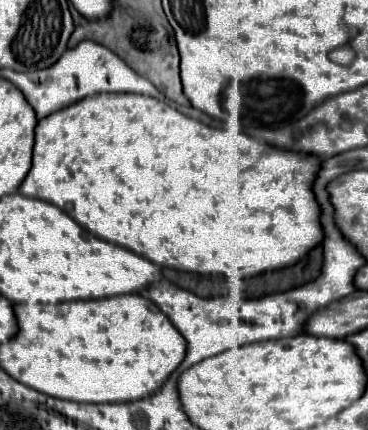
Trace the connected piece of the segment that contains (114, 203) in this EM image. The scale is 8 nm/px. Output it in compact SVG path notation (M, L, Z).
M101 93L85 97L65 109L59 109L51 117L39 119L35 127L35 145L33 145L33 165L23 179L19 193L27 197L35 197L47 203L57 205L61 211L65 211L73 221L77 221L83 229L87 229L91 235L115 243L119 247L125 247L155 265L191 271L191 273L203 273L203 275L225 275L229 279L247 279L265 271L283 269L289 265L295 265L301 257L305 257L317 243L323 241L321 229L317 229L317 203L313 199L313 179L315 171L319 167L319 159L311 155L301 155L293 151L279 151L265 141L253 139L241 131L229 131L229 129L215 129L207 127L191 117L185 117L177 109L169 107L167 103L147 97L147 95L135 95L135 93Z

